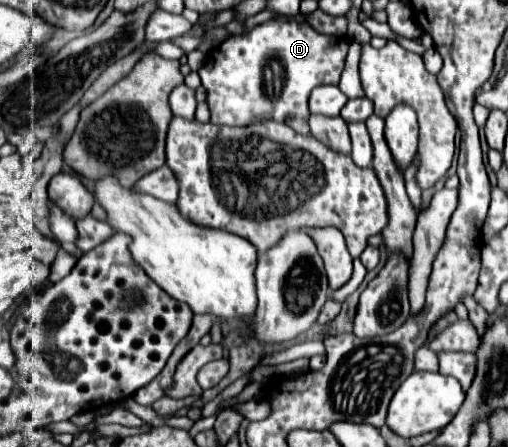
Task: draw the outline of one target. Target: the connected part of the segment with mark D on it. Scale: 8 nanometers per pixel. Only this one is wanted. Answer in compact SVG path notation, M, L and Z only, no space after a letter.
M267 21L255 25L243 37L229 37L198 70L201 83L207 91L207 103L211 109L211 121L219 125L253 125L257 121L277 121L285 123L297 133L309 133L309 107L307 99L311 89L319 85L337 85L341 71L345 67L345 57L349 49L349 39L339 35L323 35L315 31L309 23L299 21Z

